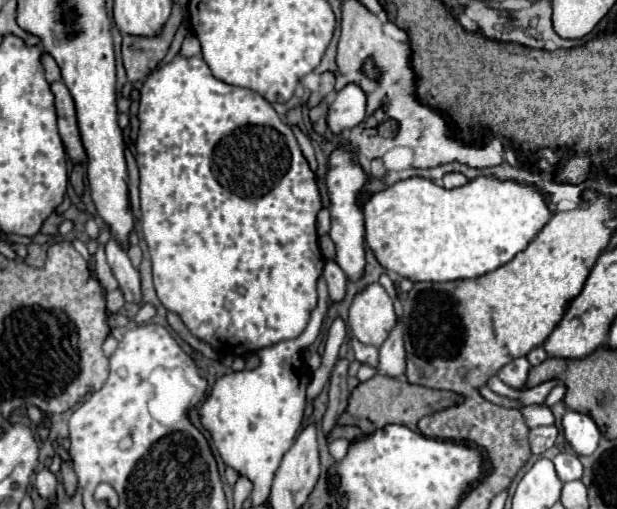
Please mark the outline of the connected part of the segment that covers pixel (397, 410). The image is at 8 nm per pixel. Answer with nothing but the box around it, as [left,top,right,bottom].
[339,376,463,434]

